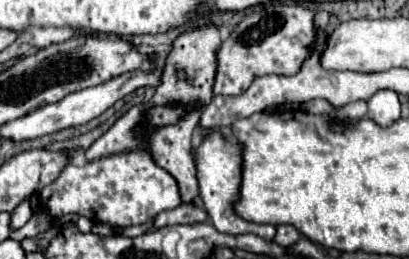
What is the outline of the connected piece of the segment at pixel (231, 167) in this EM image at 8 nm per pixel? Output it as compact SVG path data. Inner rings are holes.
M210 131L192 155L194 155L194 165L196 165L198 185L200 185L200 199L212 219L212 225L220 233L232 233L232 235L252 233L252 235L258 235L264 239L274 239L274 235L276 235L274 225L250 223L250 221L238 217L234 211L234 203L238 201L240 181L242 181L242 145L230 143L220 131Z

